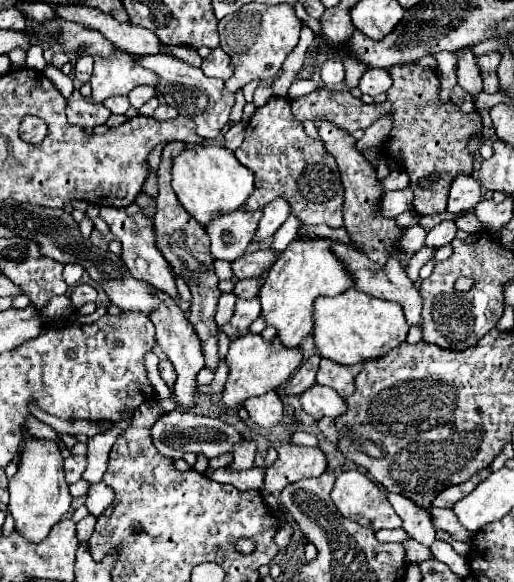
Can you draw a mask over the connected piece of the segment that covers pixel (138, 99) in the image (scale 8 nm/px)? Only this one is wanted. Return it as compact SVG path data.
M138 86L138 88L134 88L130 94L128 94L128 98L130 98L130 104L138 110L140 106L144 106L150 98L154 98L156 96L156 90L150 90L148 86Z

